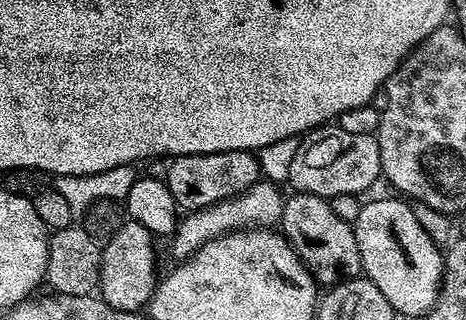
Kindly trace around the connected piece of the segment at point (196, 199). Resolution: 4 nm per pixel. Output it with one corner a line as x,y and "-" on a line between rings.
233,150
232,152
212,152
211,154
180,154
169,159
170,167
164,173
166,187
172,192
174,203
183,211
193,212
203,210
217,202
234,198
243,194
254,182
259,181
260,171
257,157
248,150

